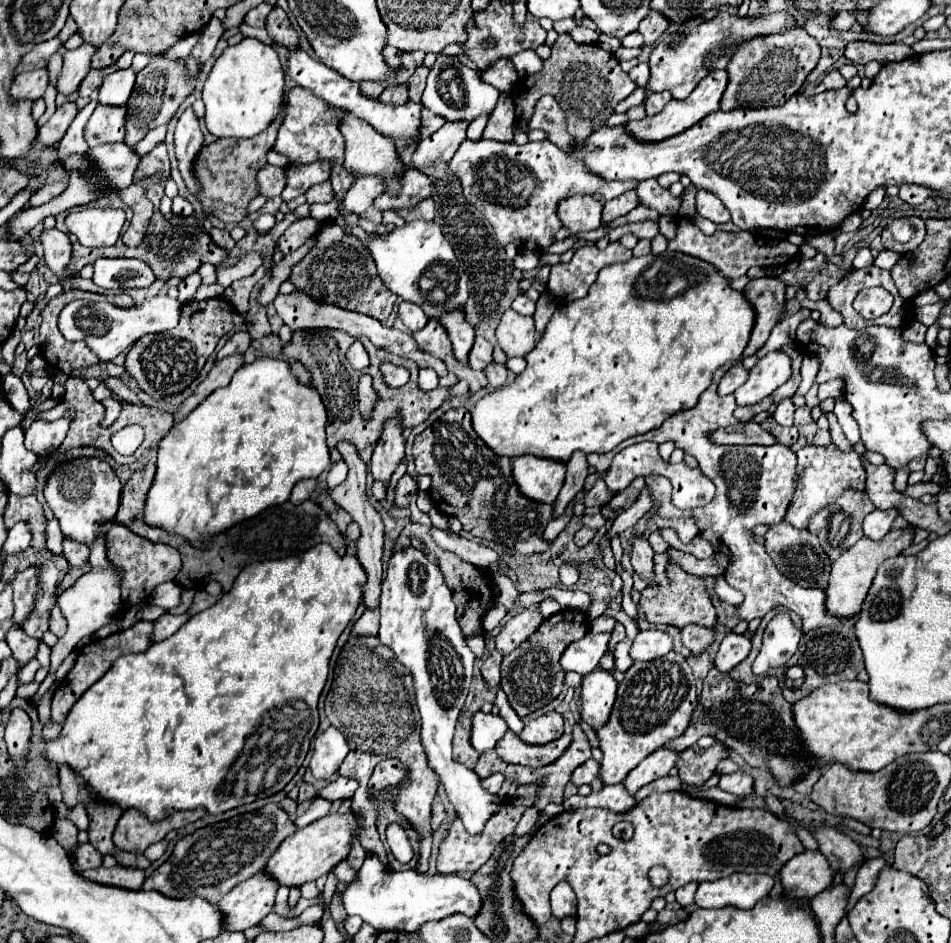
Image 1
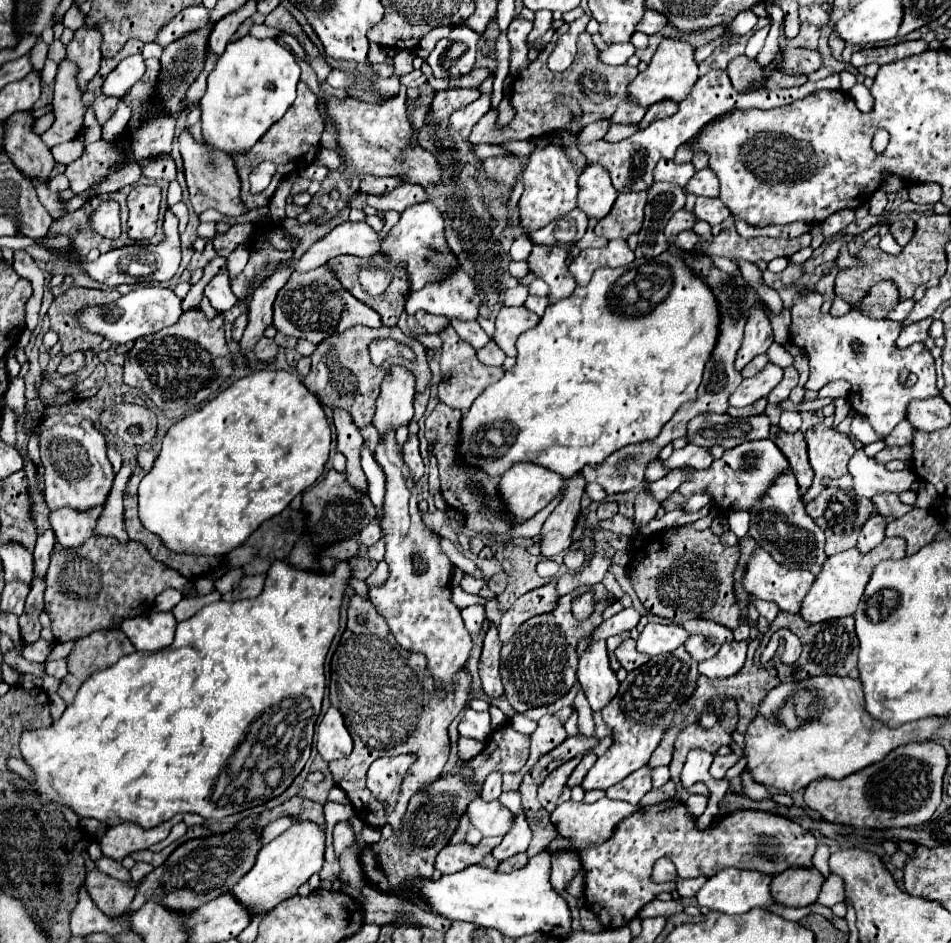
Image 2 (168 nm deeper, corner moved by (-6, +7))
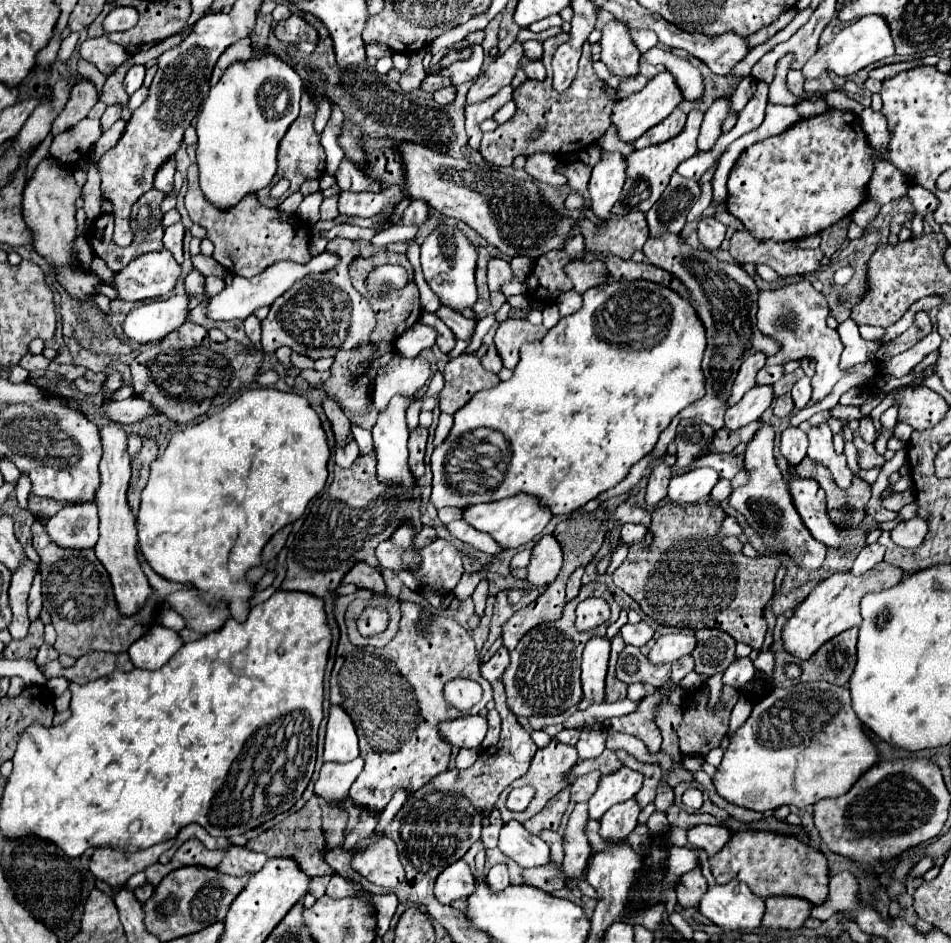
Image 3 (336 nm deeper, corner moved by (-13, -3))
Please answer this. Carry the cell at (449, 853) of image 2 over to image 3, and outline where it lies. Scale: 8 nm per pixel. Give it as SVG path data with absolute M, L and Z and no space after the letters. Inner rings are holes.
M459 859L455 863L451 863L435 881L435 897L441 903L451 903L453 899L465 899L467 895L471 895L471 887L473 887L475 879L473 873L469 869L469 865Z

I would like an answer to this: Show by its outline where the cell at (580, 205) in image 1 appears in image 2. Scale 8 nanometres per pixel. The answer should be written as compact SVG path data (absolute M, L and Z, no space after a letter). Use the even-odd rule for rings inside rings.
M590 163L578 177L578 187L578 209L596 219L602 219L610 213L618 193L612 187L612 181L604 167Z

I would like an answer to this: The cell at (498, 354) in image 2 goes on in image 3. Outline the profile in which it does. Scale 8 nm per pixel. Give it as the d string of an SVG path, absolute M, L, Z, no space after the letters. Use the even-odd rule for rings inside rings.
M481 345L479 351L477 351L477 357L481 361L481 365L487 369L487 371L493 371L493 373L499 373L503 369L503 361L497 353L495 347L489 347L489 345Z

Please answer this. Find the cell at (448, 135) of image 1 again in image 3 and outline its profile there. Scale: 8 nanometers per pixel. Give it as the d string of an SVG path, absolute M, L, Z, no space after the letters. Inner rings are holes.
M507 85L501 91L497 91L491 99L465 107L465 117L467 117L465 127L467 127L467 135L469 135L469 145L473 149L479 149L479 143L481 143L481 137L483 137L483 131L481 131L479 125L485 119L491 119L511 99L511 93L513 93L513 87Z

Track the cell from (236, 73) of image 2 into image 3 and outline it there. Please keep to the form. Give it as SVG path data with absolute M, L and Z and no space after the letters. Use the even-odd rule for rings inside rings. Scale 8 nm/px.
M257 53L247 61L231 63L219 83L211 87L197 119L197 165L201 173L201 191L215 207L233 207L233 203L239 203L239 199L243 199L243 195L255 193L271 183L271 177L277 171L279 141L299 115L302 93L303 79L299 77L299 73L273 53Z

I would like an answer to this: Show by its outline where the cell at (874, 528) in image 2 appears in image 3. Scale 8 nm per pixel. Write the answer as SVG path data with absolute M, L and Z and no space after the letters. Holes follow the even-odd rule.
M869 543L867 547L863 547L855 559L855 565L853 565L853 573L855 575L861 575L869 569L873 569L879 561L883 561L883 555L885 555L885 549L881 543Z

